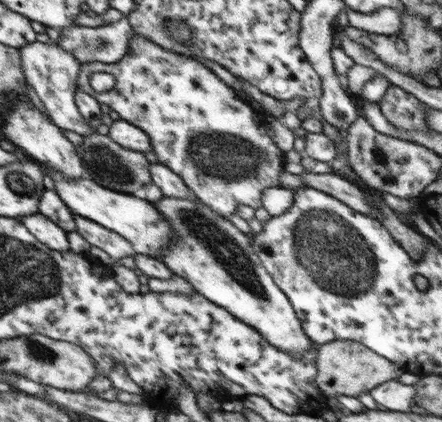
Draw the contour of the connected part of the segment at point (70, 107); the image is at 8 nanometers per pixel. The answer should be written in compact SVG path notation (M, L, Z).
M34 41L21 46L19 51L27 84L30 84L36 91L51 121L55 122L56 126L64 127L64 130L75 132L82 137L92 136L95 132L80 114L75 98L82 62L74 54L70 54L62 46L58 46L56 42L44 44L44 42Z

